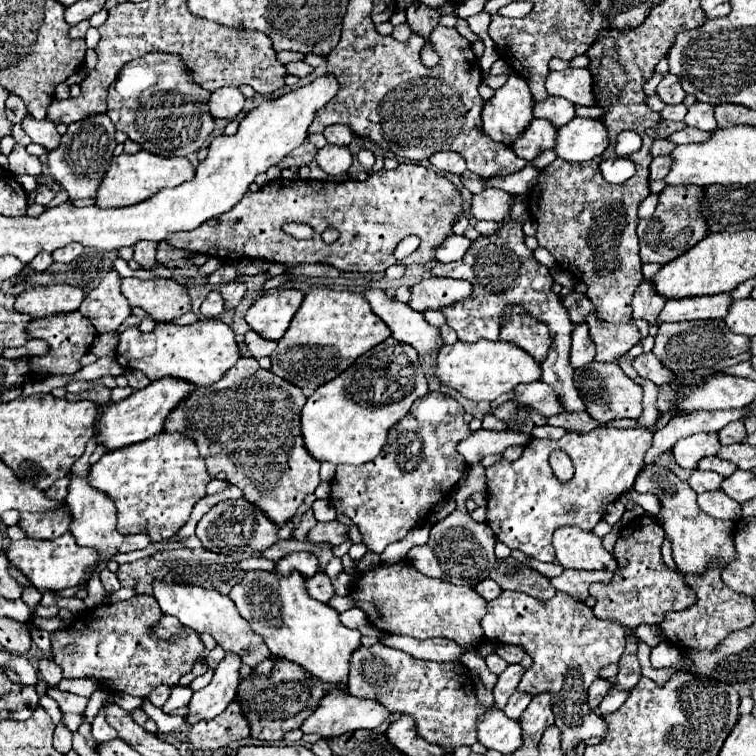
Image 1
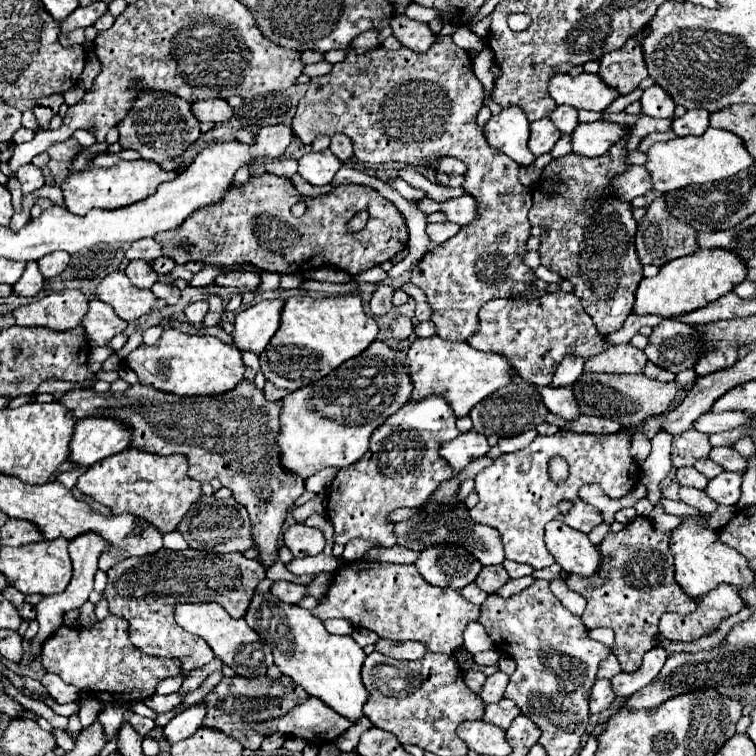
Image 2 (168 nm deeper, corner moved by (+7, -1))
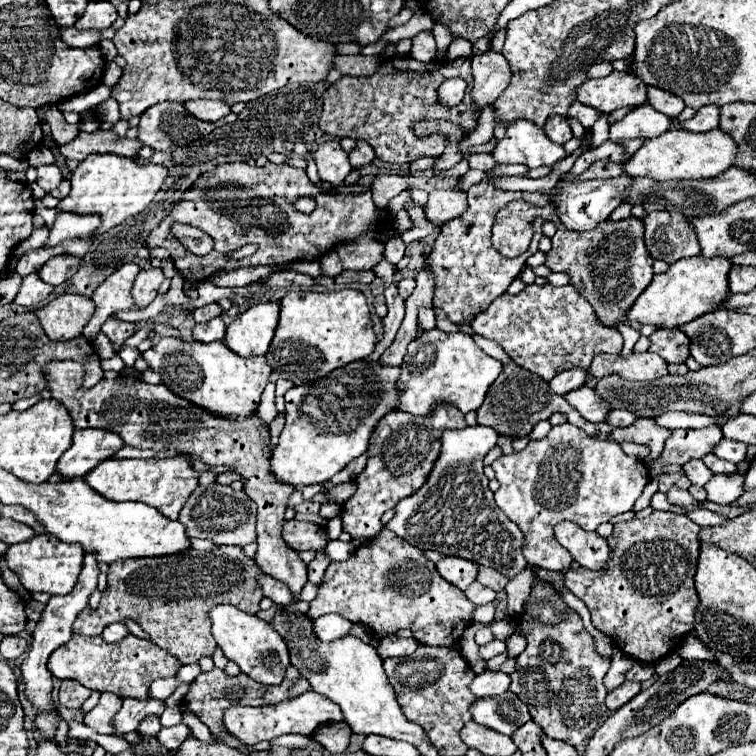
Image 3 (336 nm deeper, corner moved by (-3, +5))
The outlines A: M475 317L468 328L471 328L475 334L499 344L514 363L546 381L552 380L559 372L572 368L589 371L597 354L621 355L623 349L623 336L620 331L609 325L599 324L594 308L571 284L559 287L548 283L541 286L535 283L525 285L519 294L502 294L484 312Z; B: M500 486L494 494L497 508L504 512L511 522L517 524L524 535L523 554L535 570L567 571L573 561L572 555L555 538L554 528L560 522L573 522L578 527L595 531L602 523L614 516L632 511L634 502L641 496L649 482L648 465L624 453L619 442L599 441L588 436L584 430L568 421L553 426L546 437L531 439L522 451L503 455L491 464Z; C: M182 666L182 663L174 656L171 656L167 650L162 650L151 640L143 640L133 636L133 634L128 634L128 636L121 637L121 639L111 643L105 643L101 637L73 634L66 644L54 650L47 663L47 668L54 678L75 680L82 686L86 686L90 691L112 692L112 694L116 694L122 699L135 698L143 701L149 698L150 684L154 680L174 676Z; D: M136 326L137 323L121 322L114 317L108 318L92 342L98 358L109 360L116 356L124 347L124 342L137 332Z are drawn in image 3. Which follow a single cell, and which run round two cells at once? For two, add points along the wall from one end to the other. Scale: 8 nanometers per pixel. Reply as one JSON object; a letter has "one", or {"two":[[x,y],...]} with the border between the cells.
{"A":"one","B":"one","C":"one","D":{"two":[[101,329],[109,341],[116,352]]}}

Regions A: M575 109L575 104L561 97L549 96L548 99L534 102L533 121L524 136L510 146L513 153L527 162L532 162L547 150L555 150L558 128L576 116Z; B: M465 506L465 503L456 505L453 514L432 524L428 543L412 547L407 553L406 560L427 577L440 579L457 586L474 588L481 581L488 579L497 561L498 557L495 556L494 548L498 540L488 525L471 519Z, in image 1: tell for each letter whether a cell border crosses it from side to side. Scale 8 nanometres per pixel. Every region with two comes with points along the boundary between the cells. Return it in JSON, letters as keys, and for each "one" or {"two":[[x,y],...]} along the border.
{"A":{"two":[[534,118],[546,118],[557,128]]},"B":"one"}

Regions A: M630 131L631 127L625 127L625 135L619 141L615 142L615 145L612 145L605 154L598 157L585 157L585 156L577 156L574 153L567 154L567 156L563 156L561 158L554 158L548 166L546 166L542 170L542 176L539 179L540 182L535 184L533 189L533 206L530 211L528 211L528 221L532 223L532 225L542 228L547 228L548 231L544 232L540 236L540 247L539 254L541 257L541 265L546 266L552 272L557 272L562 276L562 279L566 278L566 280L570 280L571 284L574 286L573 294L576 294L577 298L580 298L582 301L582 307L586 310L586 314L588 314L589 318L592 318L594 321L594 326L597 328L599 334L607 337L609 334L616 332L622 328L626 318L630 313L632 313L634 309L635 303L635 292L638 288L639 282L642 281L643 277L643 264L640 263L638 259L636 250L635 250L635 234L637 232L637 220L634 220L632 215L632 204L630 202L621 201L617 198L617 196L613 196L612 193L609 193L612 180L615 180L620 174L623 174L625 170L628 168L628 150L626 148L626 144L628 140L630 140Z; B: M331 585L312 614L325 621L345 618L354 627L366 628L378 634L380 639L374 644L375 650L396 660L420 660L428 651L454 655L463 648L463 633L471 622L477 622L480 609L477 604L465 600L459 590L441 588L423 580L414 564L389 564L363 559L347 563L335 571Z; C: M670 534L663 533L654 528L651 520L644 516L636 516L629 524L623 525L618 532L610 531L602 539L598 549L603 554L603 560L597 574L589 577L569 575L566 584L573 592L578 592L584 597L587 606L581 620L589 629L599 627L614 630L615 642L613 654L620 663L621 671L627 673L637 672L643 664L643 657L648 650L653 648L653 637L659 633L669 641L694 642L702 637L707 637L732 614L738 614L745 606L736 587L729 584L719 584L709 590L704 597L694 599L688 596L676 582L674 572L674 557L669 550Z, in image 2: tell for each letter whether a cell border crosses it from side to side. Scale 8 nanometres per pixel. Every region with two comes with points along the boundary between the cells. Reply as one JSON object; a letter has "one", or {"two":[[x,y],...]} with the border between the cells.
{"A":"one","B":{"two":[[380,638],[384,637],[399,641],[416,640],[420,641],[429,650]]},"C":{"two":[[696,600],[695,609],[689,613],[664,612],[657,624],[659,632]]}}

